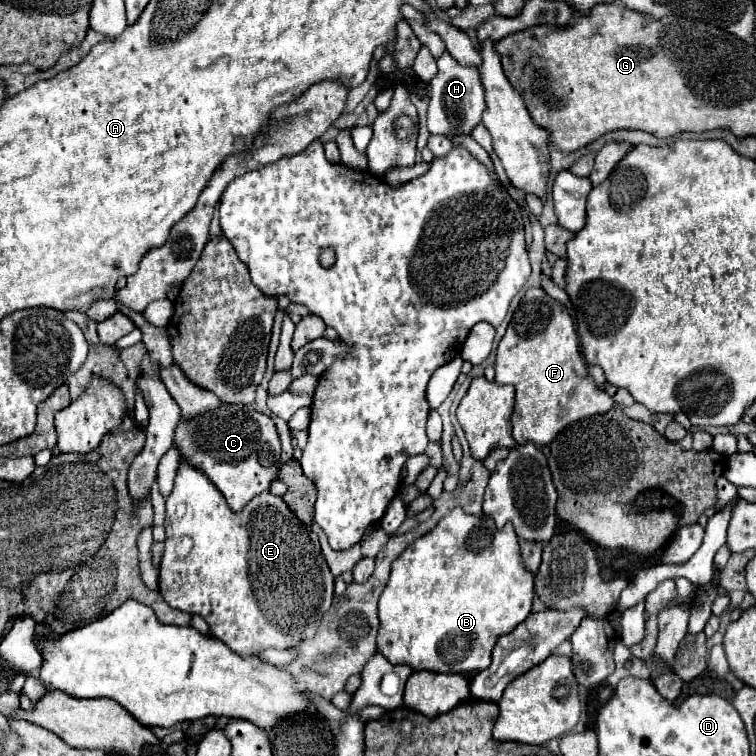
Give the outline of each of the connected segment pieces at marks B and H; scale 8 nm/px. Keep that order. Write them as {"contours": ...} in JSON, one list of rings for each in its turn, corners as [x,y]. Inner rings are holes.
{"contours":[[[[454,508],[450,514],[446,514],[436,524],[436,528],[432,532],[418,538],[414,544],[410,544],[394,560],[390,580],[388,580],[388,584],[386,584],[386,588],[380,596],[380,602],[378,602],[378,614],[380,614],[380,628],[378,628],[378,636],[376,636],[378,654],[382,654],[392,664],[406,664],[412,670],[430,670],[430,672],[442,672],[442,674],[474,674],[474,672],[480,672],[486,666],[490,666],[490,652],[492,652],[496,640],[502,634],[512,632],[530,614],[532,596],[534,596],[534,576],[530,572],[526,572],[526,568],[522,566],[520,546],[518,546],[518,538],[514,534],[514,528],[510,524],[506,524],[504,530],[496,530],[494,522],[488,516],[478,518],[478,516],[472,516],[472,514],[464,514],[462,508]]],[[[444,52],[438,58],[438,74],[430,84],[430,106],[428,106],[428,130],[430,134],[470,134],[476,124],[480,124],[484,104],[484,90],[480,84],[478,68],[462,66]]]]}

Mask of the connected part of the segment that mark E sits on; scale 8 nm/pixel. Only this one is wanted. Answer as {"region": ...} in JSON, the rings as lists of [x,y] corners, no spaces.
{"region":[[[180,460],[174,488],[166,502],[166,522],[160,592],[172,608],[202,616],[212,634],[242,658],[254,656],[266,648],[292,648],[316,634],[334,598],[334,576],[322,556],[318,536],[290,512],[280,496],[262,492],[240,512],[232,512],[208,476],[186,460]]]}

